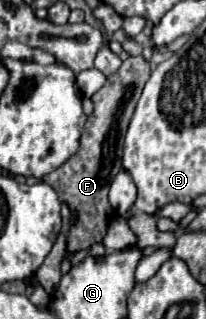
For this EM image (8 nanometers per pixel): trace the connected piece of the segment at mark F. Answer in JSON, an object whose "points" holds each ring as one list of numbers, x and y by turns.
{"points":[[130,56,122,62,120,70,112,76,108,76,106,84,92,96,94,112,88,116,84,134,80,138,80,150,68,158,60,168,46,174,42,182,50,184,60,202,68,202,72,210,78,212,78,220,70,226,68,236,68,252,78,252,84,248,90,248,94,242,102,242,108,220,112,218,112,206,108,202,108,186,114,180,114,176,122,170,122,144,128,130,128,122,134,114,136,102,140,98,144,82,150,78,150,64,144,60,144,56]]}

